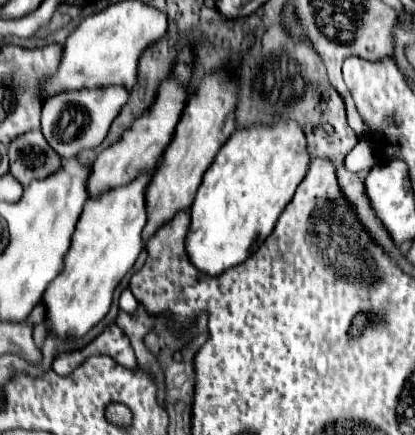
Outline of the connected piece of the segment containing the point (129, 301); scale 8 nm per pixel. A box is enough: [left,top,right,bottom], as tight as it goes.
[119,289,137,313]

